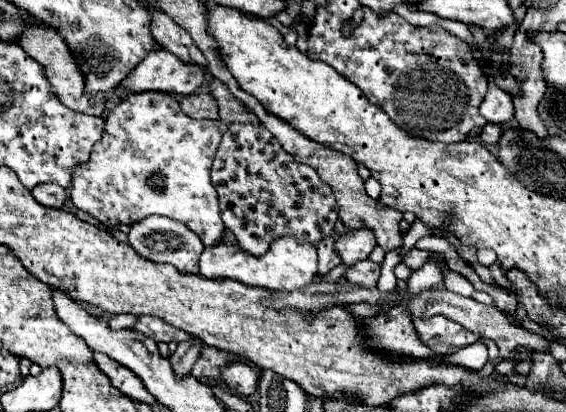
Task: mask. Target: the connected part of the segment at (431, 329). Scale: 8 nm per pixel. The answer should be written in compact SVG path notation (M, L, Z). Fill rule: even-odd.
M433 316L425 320L413 318L413 326L419 340L427 344L431 352L437 352L439 356L449 356L457 348L482 340L481 336L465 330L461 324L445 320L445 316Z

